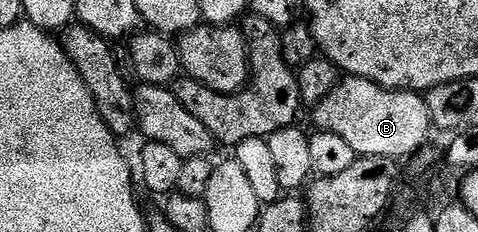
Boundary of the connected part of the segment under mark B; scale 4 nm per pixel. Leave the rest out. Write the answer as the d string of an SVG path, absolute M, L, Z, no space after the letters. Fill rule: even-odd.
M345 76L311 110L316 120L317 130L333 133L346 142L356 152L357 158L362 157L400 157L411 158L425 148L428 132L434 126L423 96L416 91L399 89L383 89L361 77Z

